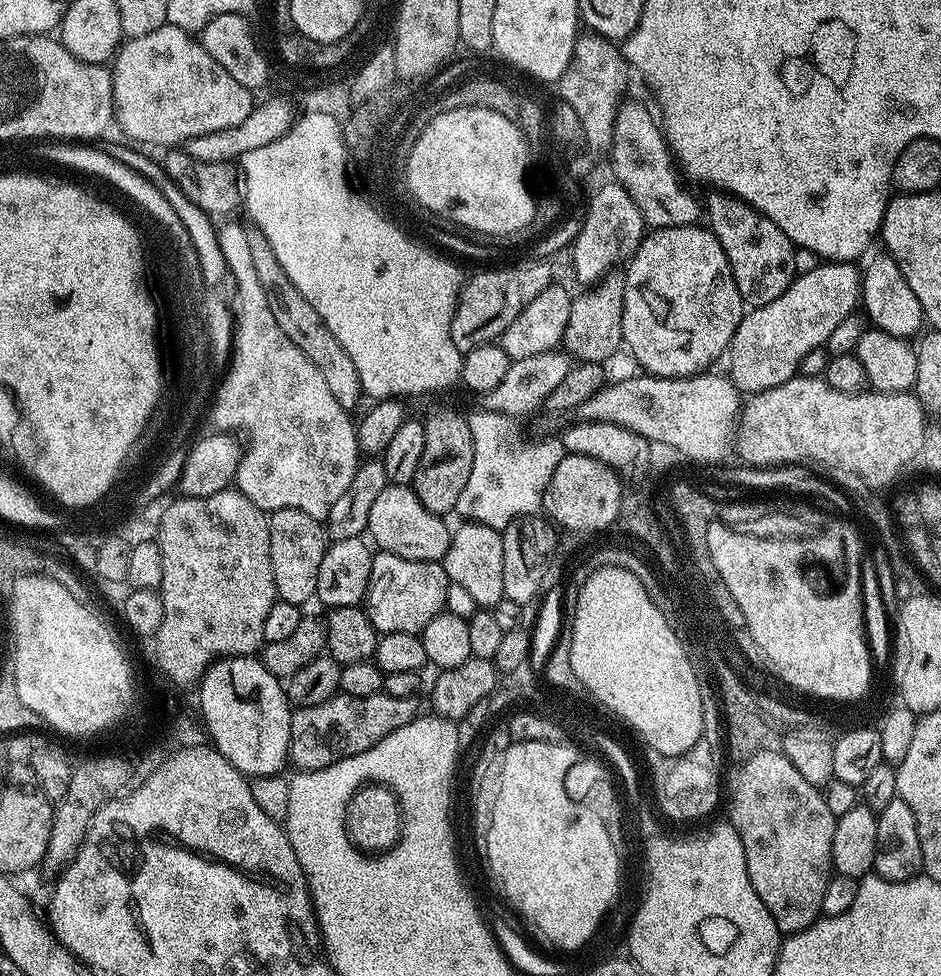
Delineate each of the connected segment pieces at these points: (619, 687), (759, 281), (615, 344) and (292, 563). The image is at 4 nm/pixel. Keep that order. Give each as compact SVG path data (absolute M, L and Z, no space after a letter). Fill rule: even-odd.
M618 568L591 573L577 596L570 627L570 666L594 698L605 703L621 719L629 716L636 730L642 730L644 736L648 736L656 748L664 748L664 752L680 752L680 748L688 748L688 744L701 743L704 735L702 699L691 662L674 630L634 574Z
M723 190L709 192L712 193L708 196L708 204L706 200L706 224L718 238L730 262L738 294L742 294L749 309L761 308L766 306L766 302L774 302L774 298L782 295L797 277L794 264L796 245L790 238L786 238L786 234L782 234L774 221L763 216L751 204Z
M609 274L595 285L585 296L577 295L570 306L570 322L566 322L563 347L577 361L585 364L608 362L622 348L622 310L624 309L624 278L620 274Z
M289 508L271 513L268 517L268 525L270 526L270 566L274 570L274 586L277 597L291 604L307 605L307 600L311 601L315 597L318 586L318 570L322 566L322 558L330 543L325 525L321 521L310 518L310 514L306 514L302 510L290 510Z

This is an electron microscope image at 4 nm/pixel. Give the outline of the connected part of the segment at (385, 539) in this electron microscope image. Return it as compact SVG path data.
M389 483L374 501L366 532L371 543L379 551L418 562L430 562L431 560L440 562L443 561L446 550L450 546L453 533L453 529L448 528L444 520L447 519L441 513L426 510L418 494L409 485Z

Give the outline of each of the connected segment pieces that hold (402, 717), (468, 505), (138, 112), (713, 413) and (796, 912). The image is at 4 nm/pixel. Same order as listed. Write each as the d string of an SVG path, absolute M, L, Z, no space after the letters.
M381 690L370 694L366 698L354 698L353 696L337 694L330 697L326 702L318 702L318 706L296 708L292 713L292 721L290 722L288 754L291 763L293 765L296 763L295 767L299 771L313 772L314 770L322 770L334 762L342 762L342 758L362 754L366 750L370 750L370 746L382 742L382 738L386 738L386 734L394 734L394 730L402 730L402 726L414 722L420 717L422 714L420 699L419 695L394 697Z
M483 406L469 411L467 417L474 438L474 466L470 466L470 479L462 494L458 494L455 515L464 516L460 518L474 524L502 530L514 522L514 518L539 513L550 474L554 474L566 454L560 439L553 435L545 440L527 440L513 417Z
M166 23L160 29L153 30L150 34L145 34L142 37L134 37L129 39L117 51L114 57L114 67L112 72L112 85L114 88L114 96L116 98L116 110L114 113L115 123L120 124L120 128L125 132L127 139L132 142L144 144L168 144L164 146L180 146L190 138L198 138L202 134L214 134L218 130L230 130L232 126L238 126L242 122L246 122L246 118L254 107L253 93L246 86L242 86L242 82L237 82L236 79L230 78L230 74L226 74L226 70L222 70L222 66L218 66L218 62L214 62L214 58L210 58L210 54L206 54L203 44L193 33L182 30L178 26Z
M651 374L628 376L617 384L605 383L578 410L579 419L610 422L630 430L653 445L665 444L688 460L720 466L738 444L742 393L727 375L697 374L666 378Z
M779 750L758 751L735 770L732 793L726 796L727 819L742 840L749 882L774 918L781 934L804 932L813 922L821 919L822 894L826 894L826 886L834 875L832 847L836 816L830 814L830 806L826 806L823 791L817 785L806 782L806 778L802 778L802 774L790 766Z

